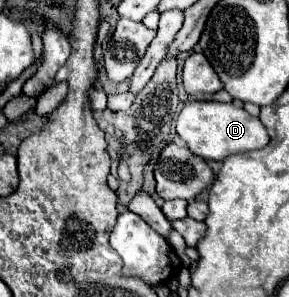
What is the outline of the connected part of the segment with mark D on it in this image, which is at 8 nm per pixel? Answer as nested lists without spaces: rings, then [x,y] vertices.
[[[218,101],[186,103],[178,115],[176,133],[182,137],[182,141],[186,141],[188,149],[194,155],[202,159],[214,159],[214,161],[224,161],[228,155],[234,155],[234,153],[262,149],[270,141],[258,117],[252,117],[244,107],[236,107],[234,103],[218,103]]]

